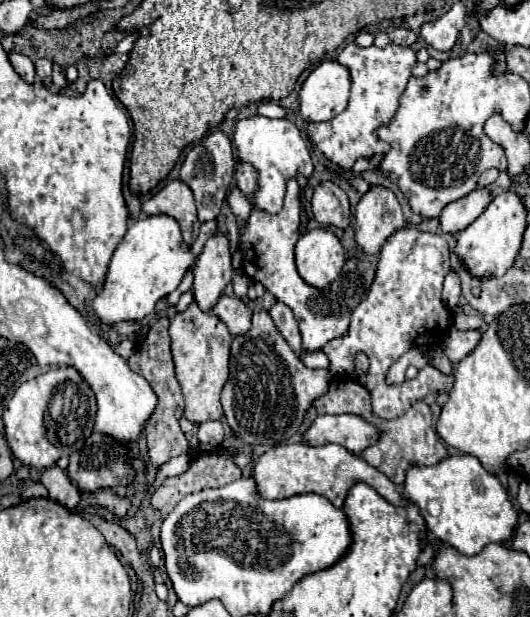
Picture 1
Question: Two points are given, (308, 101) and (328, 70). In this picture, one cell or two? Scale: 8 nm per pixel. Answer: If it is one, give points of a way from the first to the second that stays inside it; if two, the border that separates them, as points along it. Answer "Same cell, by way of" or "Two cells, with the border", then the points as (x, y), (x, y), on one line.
Same cell, by way of (315, 86)

